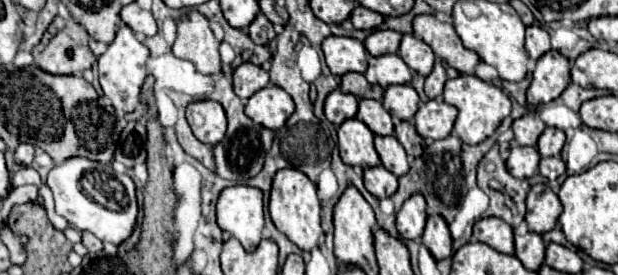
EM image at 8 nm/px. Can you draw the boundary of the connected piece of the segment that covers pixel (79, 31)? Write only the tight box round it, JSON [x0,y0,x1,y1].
[31,17,95,75]

